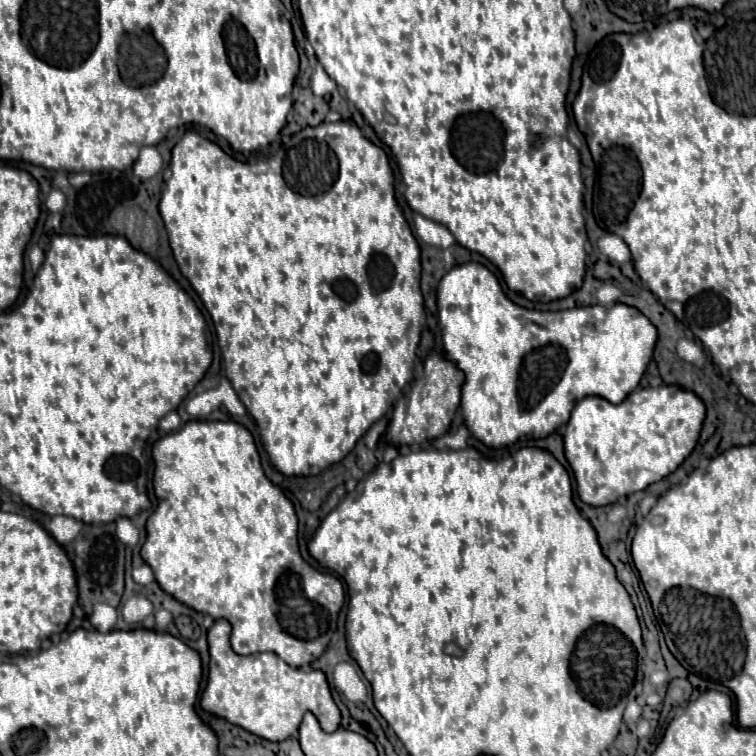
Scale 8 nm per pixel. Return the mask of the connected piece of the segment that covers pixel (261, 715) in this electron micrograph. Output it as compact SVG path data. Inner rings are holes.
M226 619L214 621L208 631L210 673L204 689L204 703L200 697L204 711L220 715L268 741L284 741L292 737L298 731L306 709L316 715L326 733L338 729L342 715L322 671L290 667L274 653L238 655L230 645L230 633L232 627Z

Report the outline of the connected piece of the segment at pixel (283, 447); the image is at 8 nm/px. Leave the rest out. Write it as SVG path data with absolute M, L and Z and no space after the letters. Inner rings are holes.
M352 121L320 123L318 127L302 129L288 137L288 149L280 149L268 159L244 162L224 153L216 143L204 139L196 131L186 131L184 137L172 149L170 179L164 185L160 199L160 215L164 219L172 253L180 265L180 271L192 283L204 307L208 309L216 333L220 351L226 363L226 375L232 381L234 391L246 405L248 413L260 427L260 437L272 465L284 475L316 475L332 463L342 461L358 443L358 439L392 407L394 399L410 383L420 331L425 321L424 299L420 291L420 247L412 235L412 229L400 211L394 197L394 173L388 163L388 155L362 137L360 129Z

